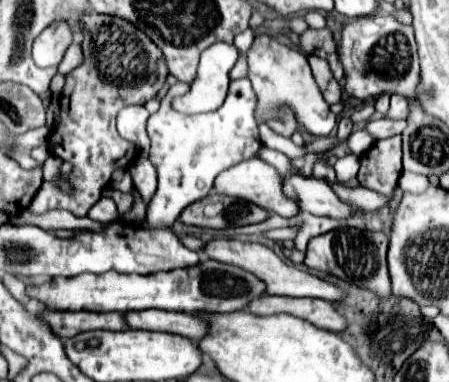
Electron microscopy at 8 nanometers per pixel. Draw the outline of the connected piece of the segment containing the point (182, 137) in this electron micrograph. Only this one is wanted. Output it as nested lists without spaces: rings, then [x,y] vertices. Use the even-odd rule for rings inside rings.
[[[242,77],[230,81],[224,107],[202,115],[184,115],[172,107],[172,99],[176,95],[184,95],[186,91],[188,83],[176,83],[170,87],[160,109],[148,119],[148,137],[152,141],[150,161],[158,169],[158,189],[146,211],[148,229],[172,227],[184,207],[212,191],[218,173],[248,157],[254,157],[260,149],[258,123],[254,119],[258,101],[250,79]]]

